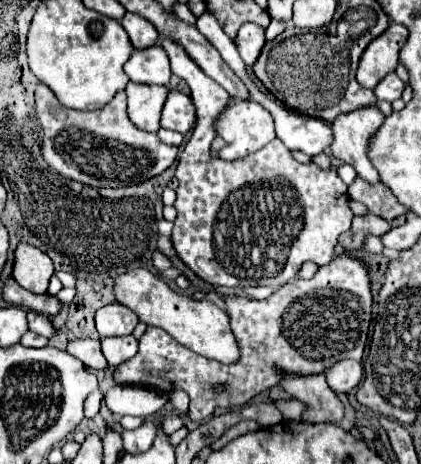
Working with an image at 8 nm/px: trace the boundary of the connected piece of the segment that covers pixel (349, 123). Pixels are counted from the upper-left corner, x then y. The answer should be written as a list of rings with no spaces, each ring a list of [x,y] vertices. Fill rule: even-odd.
[[[377,107],[351,111],[349,115],[339,115],[333,121],[333,157],[355,167],[357,175],[371,185],[379,183],[379,173],[367,157],[367,147],[383,121],[385,115]]]

